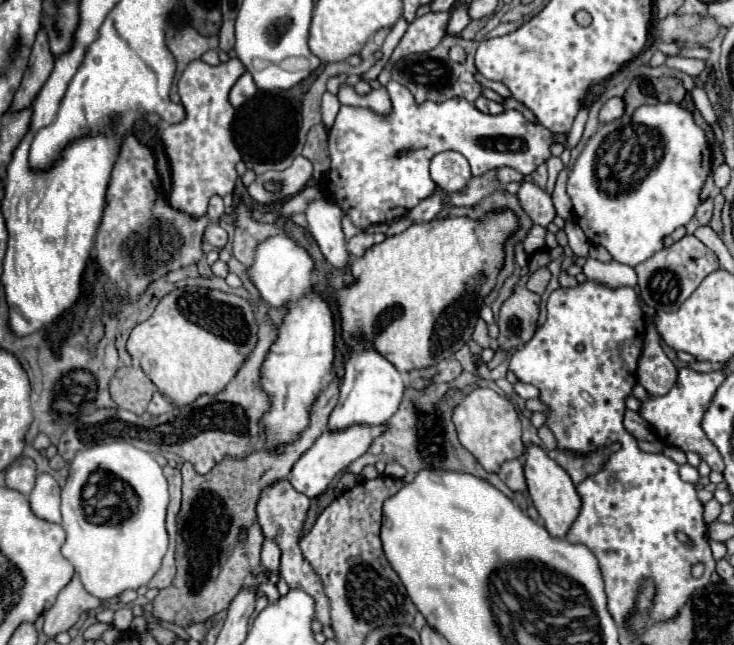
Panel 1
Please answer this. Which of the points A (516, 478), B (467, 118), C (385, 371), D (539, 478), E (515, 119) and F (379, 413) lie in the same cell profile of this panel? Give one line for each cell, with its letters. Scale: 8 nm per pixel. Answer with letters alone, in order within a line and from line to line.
A
B E
C F
D

